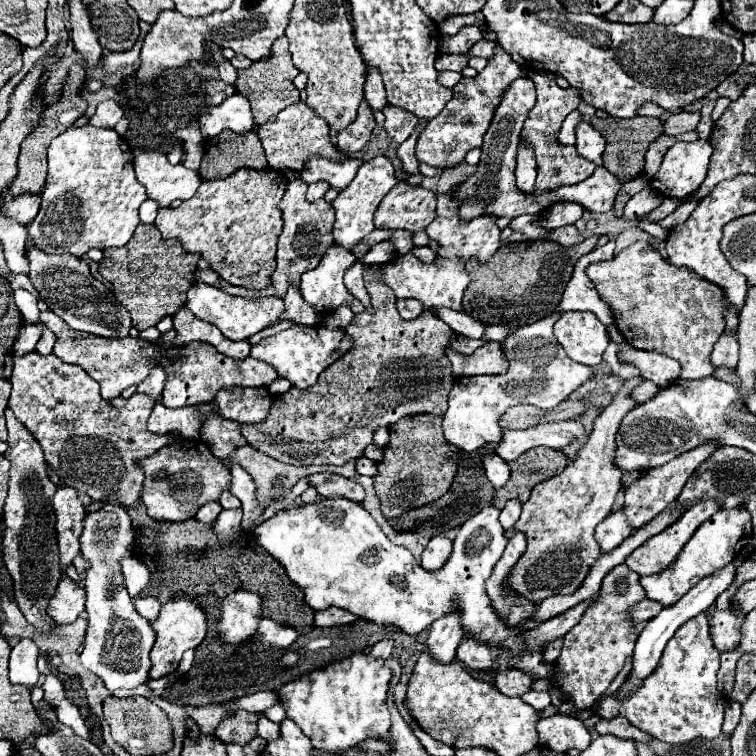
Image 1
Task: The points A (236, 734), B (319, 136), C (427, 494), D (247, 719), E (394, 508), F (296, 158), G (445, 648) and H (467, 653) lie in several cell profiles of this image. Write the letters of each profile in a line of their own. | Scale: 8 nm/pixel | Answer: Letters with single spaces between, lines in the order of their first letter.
A D
B F
C E
G
H

